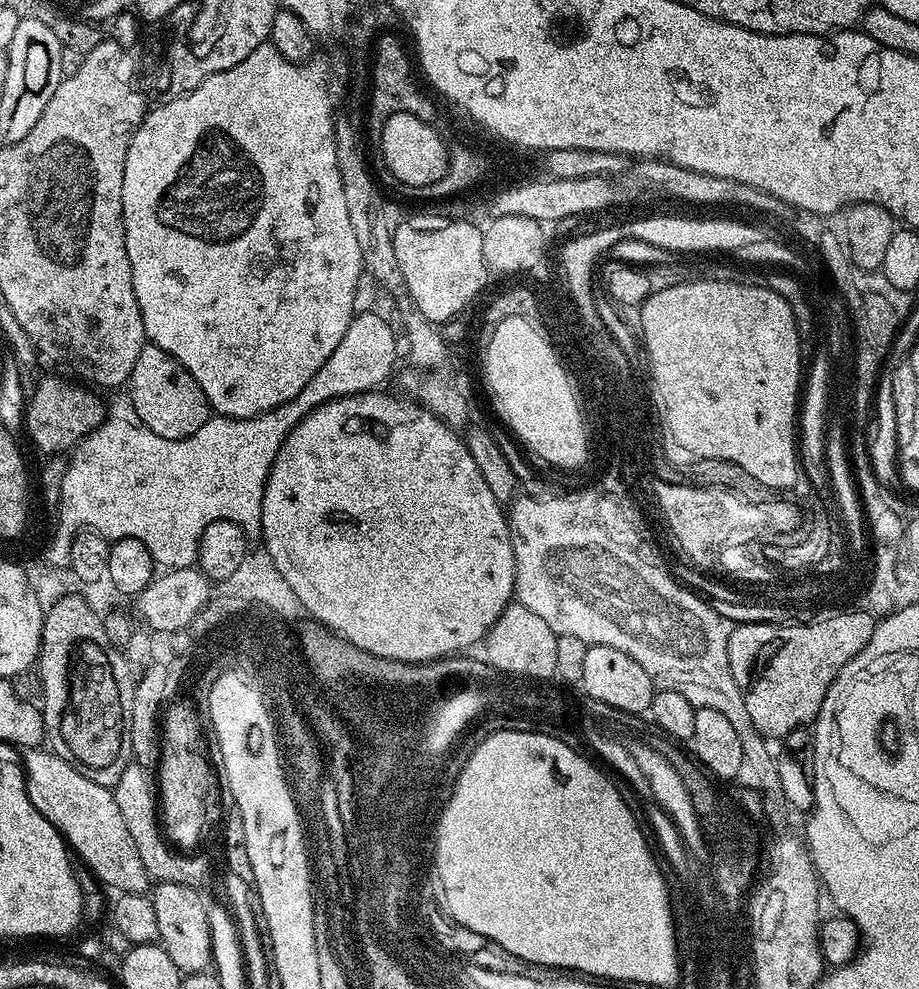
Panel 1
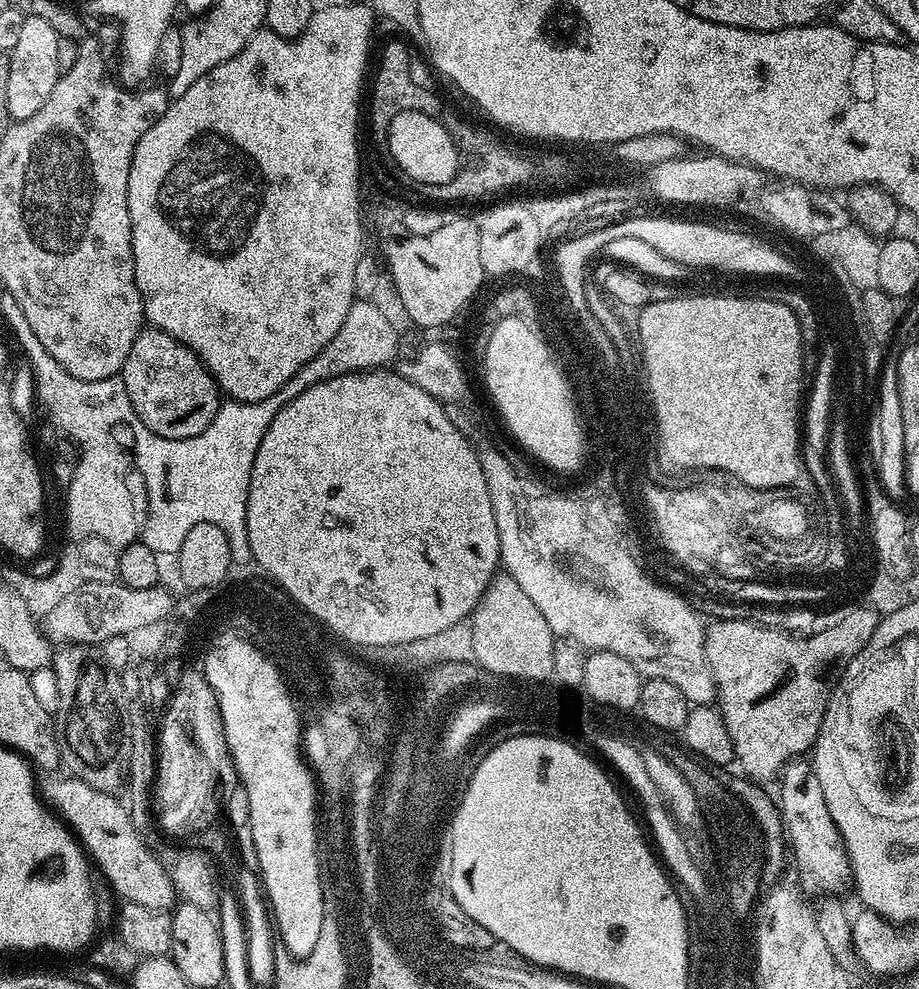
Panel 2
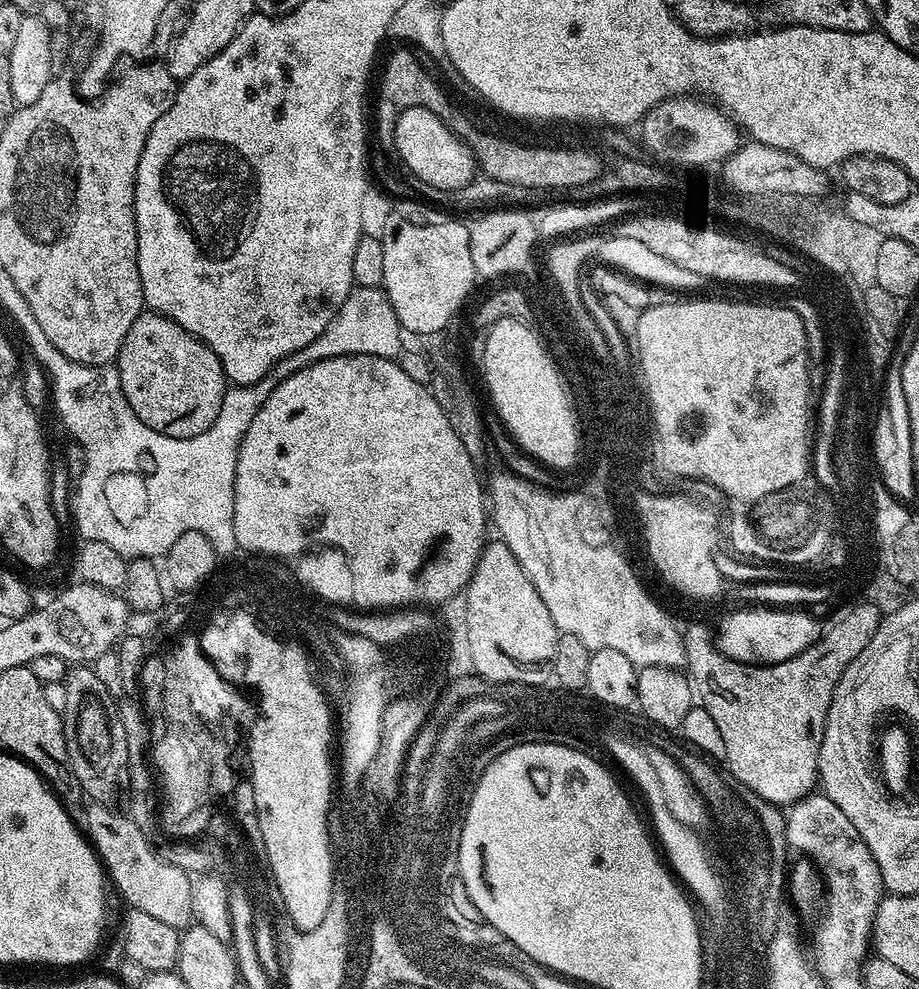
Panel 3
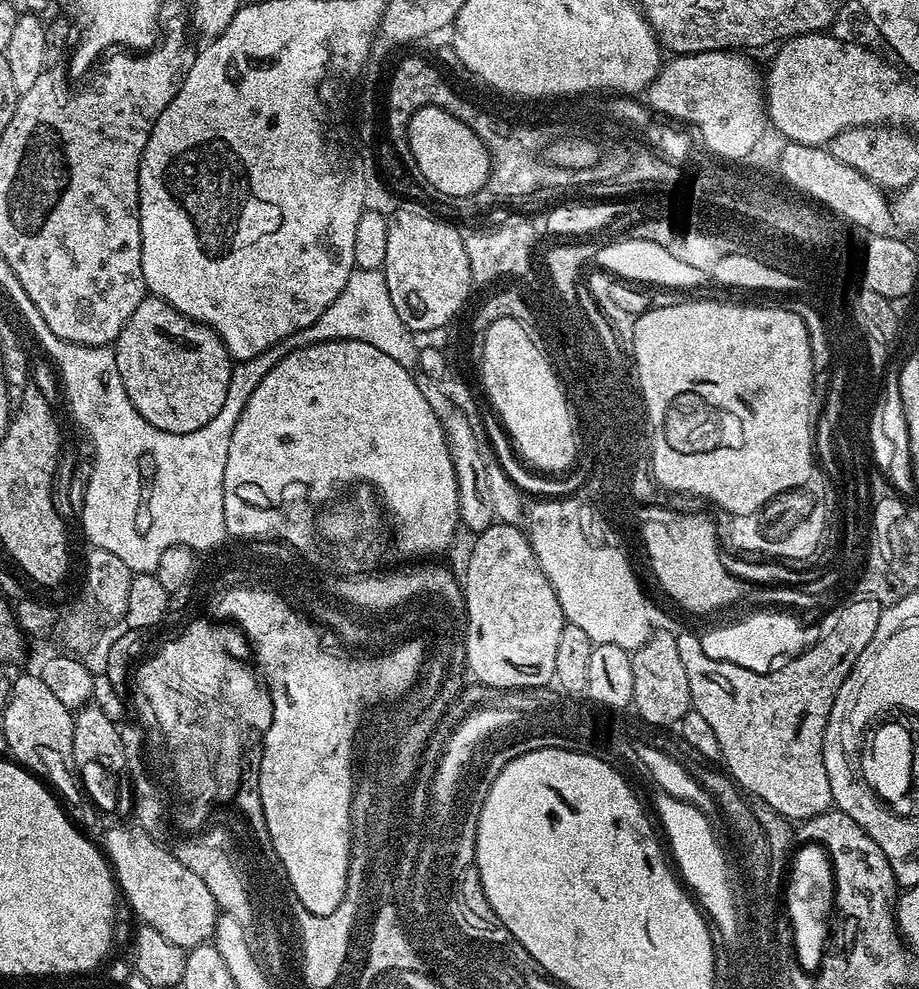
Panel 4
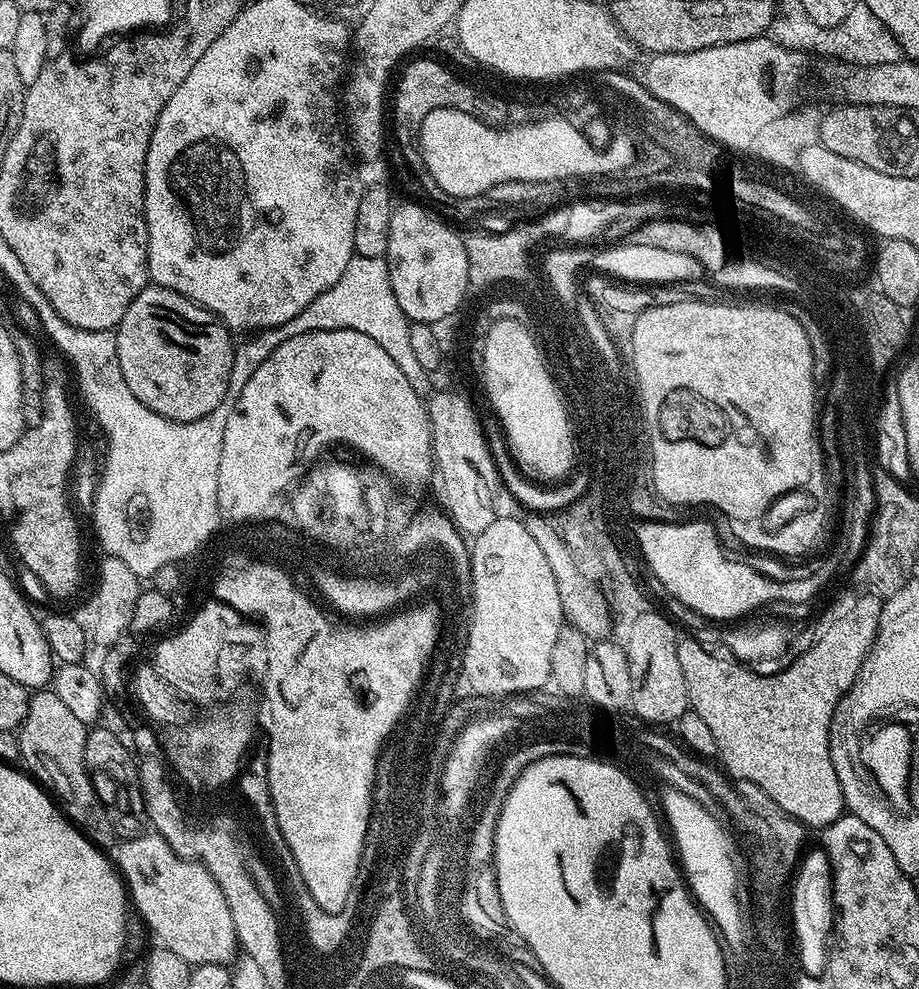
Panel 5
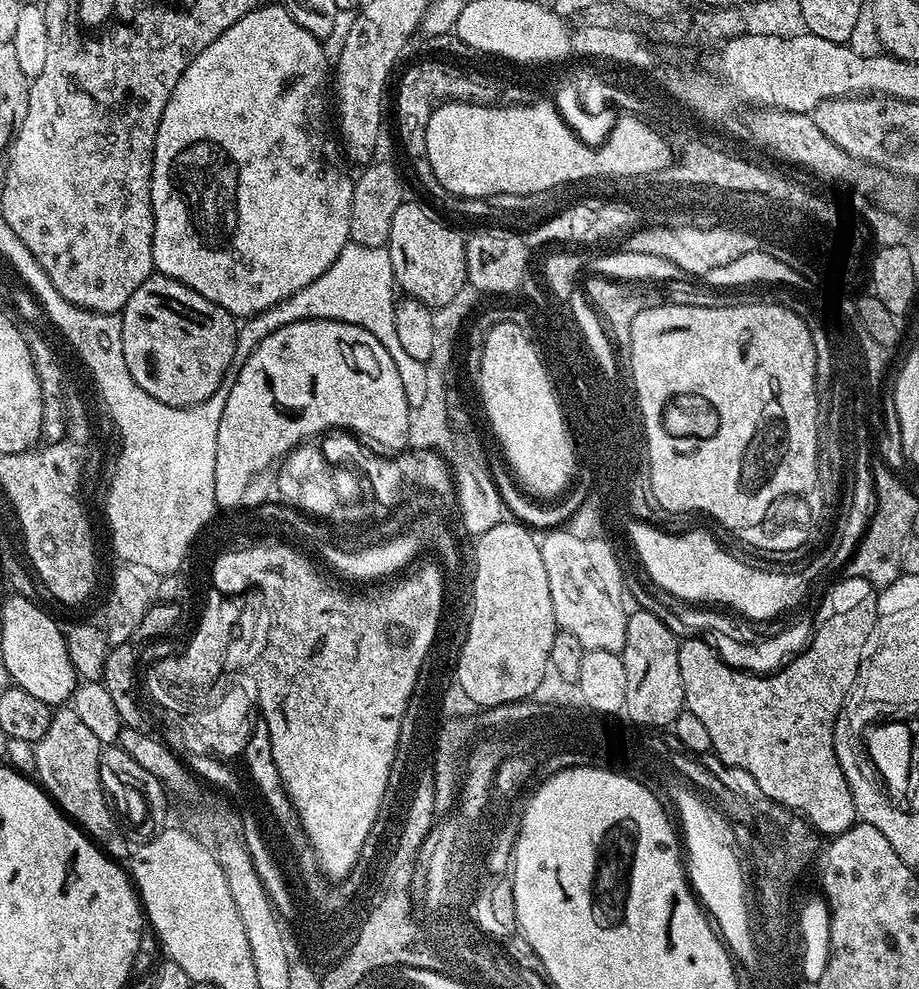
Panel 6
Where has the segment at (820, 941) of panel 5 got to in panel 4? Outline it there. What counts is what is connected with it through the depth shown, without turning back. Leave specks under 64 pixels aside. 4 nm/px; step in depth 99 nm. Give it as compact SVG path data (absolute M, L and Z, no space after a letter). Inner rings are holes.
M807 841L799 845L791 855L784 890L784 906L792 933L790 939L794 945L794 954L800 969L808 964L817 964L819 957L827 947L830 934L830 915L834 908L835 880L833 878L832 860L820 844Z

